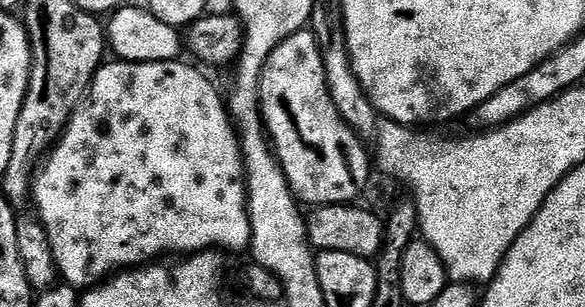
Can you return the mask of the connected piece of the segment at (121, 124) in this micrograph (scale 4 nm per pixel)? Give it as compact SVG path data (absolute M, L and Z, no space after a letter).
M120 60L106 61L97 69L97 74L93 77L93 84L89 87L87 97L82 105L77 107L77 111L73 114L73 119L69 121L65 127L64 134L61 135L57 145L53 148L51 155L48 157L49 164L40 171L39 177L35 182L35 202L37 198L37 210L41 213L41 222L45 225L45 234L49 237L49 250L53 253L53 262L57 265L57 270L62 274L64 281L74 288L93 288L98 284L106 281L110 276L116 275L118 272L129 272L134 268L144 267L146 264L152 263L160 254L181 254L177 256L194 256L202 252L213 252L221 250L241 250L250 245L251 235L249 233L249 204L247 201L247 185L245 183L245 161L241 158L241 139L233 125L233 120L229 116L226 99L221 98L221 94L215 87L209 83L209 78L205 74L200 74L196 70L196 65L188 66L185 60L176 62L123 62Z

